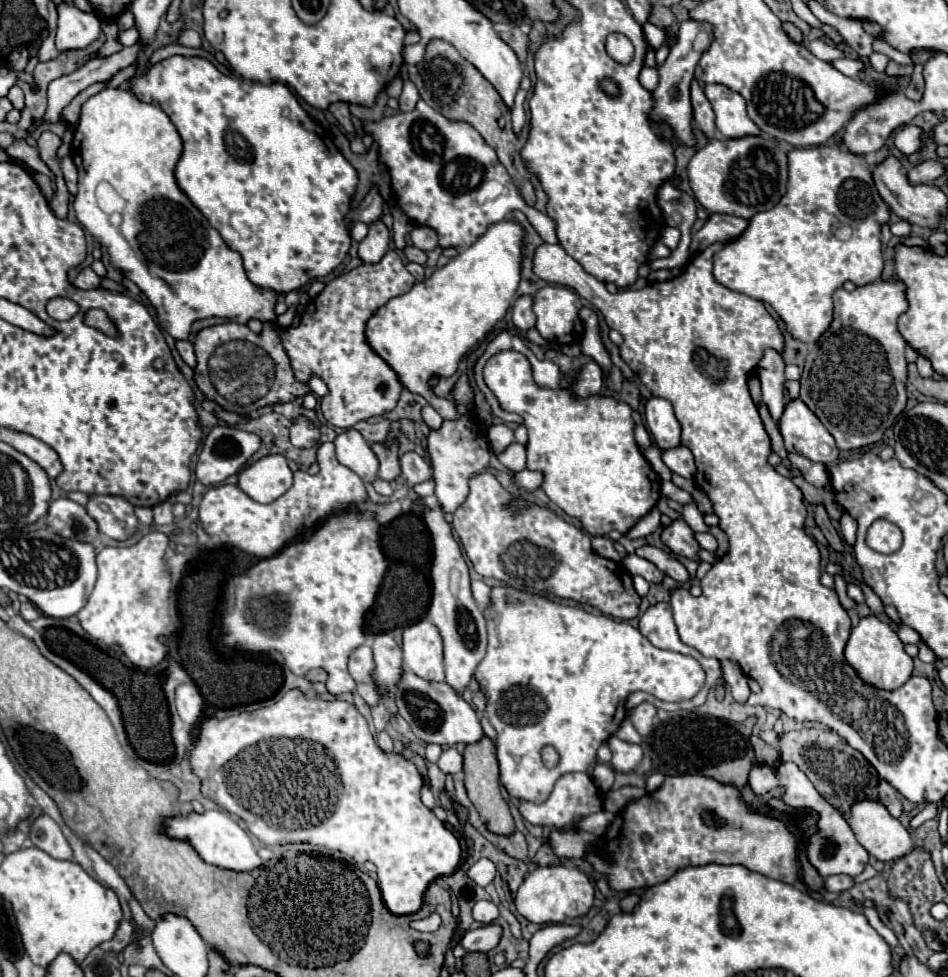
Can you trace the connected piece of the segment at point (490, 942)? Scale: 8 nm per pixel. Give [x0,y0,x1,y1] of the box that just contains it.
[459,923,501,953]

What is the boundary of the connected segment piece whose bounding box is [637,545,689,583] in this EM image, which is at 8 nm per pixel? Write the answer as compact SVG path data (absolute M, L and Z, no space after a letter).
M653 545L639 547L639 549L637 549L637 555L649 559L649 561L655 563L665 575L673 577L673 579L679 581L679 583L685 583L685 581L689 579L689 573L687 573L687 569L683 567L683 563L677 561L677 559L675 559L673 555L669 555L667 551L659 549L659 547L653 547Z

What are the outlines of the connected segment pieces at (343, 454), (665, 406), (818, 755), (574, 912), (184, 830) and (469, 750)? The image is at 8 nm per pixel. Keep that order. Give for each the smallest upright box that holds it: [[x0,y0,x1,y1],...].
[[335,429,379,483],[645,397,681,451],[779,729,903,817],[515,865,593,923],[165,811,263,871],[463,739,515,835]]

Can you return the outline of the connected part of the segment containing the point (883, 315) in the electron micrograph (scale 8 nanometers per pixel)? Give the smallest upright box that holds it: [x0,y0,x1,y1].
[801,277,907,449]

